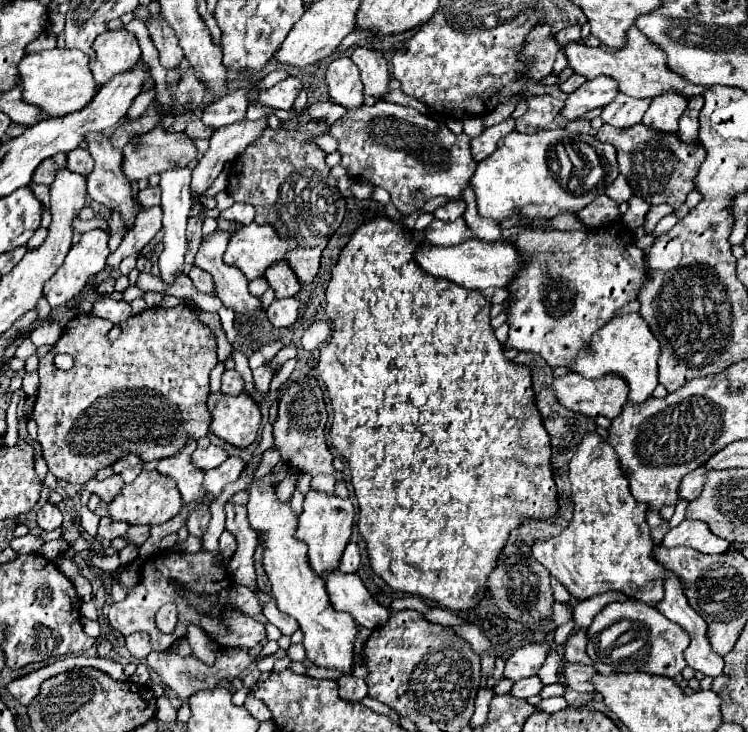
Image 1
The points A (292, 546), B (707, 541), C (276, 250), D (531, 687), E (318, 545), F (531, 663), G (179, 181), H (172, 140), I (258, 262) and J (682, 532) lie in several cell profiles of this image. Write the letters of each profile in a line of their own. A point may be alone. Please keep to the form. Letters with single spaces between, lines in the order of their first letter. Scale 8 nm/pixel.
A
B J
C I
D
E
F
G
H

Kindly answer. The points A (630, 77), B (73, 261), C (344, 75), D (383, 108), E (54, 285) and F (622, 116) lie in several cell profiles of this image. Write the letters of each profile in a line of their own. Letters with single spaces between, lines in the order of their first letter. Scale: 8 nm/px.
A
B E
C
D
F

